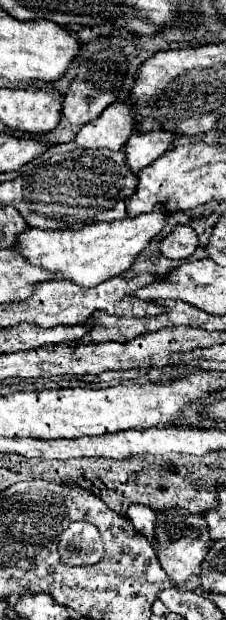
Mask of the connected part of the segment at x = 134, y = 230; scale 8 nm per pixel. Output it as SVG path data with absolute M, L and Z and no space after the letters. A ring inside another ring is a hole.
M158 204L152 212L140 214L134 218L122 218L112 222L96 222L92 226L84 226L80 230L40 230L30 228L18 236L16 250L28 258L34 266L44 270L56 270L64 274L66 280L72 280L80 286L96 286L112 276L120 276L130 270L136 256L150 244L154 236L158 236L166 226L168 210Z

